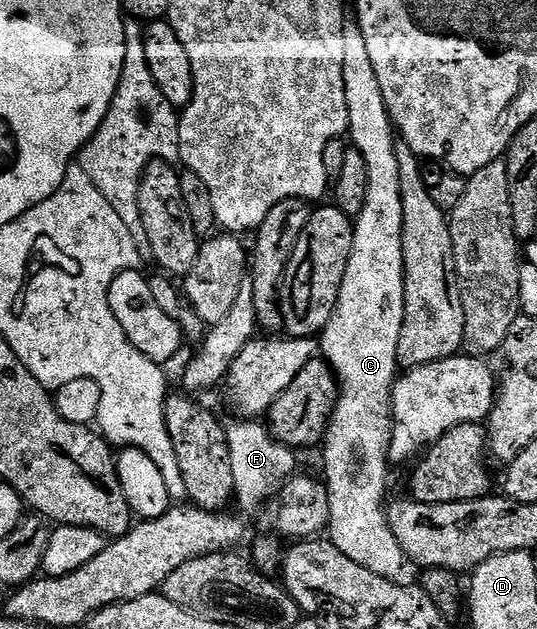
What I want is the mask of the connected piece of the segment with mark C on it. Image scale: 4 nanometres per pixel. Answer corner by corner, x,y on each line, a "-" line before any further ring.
348,21
344,24
344,36
342,37
342,81
346,81
346,109
348,110
348,130
347,134
352,135
350,138
351,146
356,147
362,153
362,157
366,161
366,205
362,205
362,213
355,216
354,230
356,236
352,242
352,252
350,253
350,261
346,269
346,277
342,281
342,289
338,293
338,301
334,313
330,317
330,321
325,325
322,334
318,339
318,347
322,352
323,358
327,359
329,367
336,374
338,380
338,394
336,397
336,408
332,411
332,418
328,421
328,430
324,432
322,440
322,448
324,447
324,475
323,482
328,489
330,497
330,517
328,518
327,534
330,536
330,542
338,548
342,553
346,553
346,557
350,557
350,561
358,561
358,565
362,565
366,569
370,569
370,573
378,573
378,577
386,577
387,579
396,579
399,571
406,567
406,556
404,550
398,545
398,541
394,537
394,533
388,524
388,512
386,510
386,500
388,495
388,467
390,468
390,460
388,450
392,444
392,387
398,378
398,341
402,333
402,321
404,320
404,250
402,249
402,185
400,184
400,170
398,169
398,157
396,156
396,145
398,142
397,132
392,125
392,118
386,109
386,97
382,97
382,85
378,85
378,73
374,73
374,64
370,59
370,49
367,48
366,37
360,24
355,21

